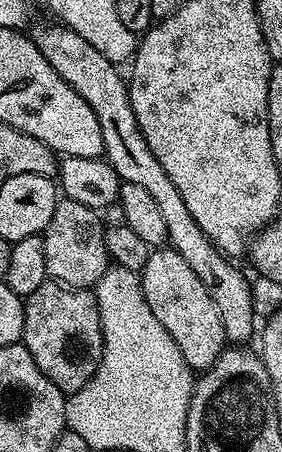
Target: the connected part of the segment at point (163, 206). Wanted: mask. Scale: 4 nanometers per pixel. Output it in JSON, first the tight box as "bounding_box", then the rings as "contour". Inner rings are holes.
{"bounding_box":[29,20,257,343],"contour":[[[58,20],[47,21],[51,22],[41,23],[35,31],[30,31],[29,37],[35,41],[35,47],[41,52],[41,56],[45,56],[45,60],[49,60],[49,64],[57,72],[57,76],[61,76],[61,80],[65,80],[65,84],[72,86],[81,96],[81,100],[85,100],[85,104],[89,104],[89,108],[93,108],[93,116],[97,116],[97,124],[101,124],[101,140],[107,163],[114,168],[120,180],[129,184],[137,184],[141,188],[146,188],[150,193],[152,200],[157,204],[157,209],[161,211],[161,217],[165,220],[170,249],[176,250],[185,260],[185,264],[189,264],[189,268],[193,268],[193,272],[197,272],[201,284],[205,284],[209,296],[213,296],[213,304],[217,307],[217,316],[221,316],[221,324],[225,328],[228,343],[250,343],[247,341],[254,334],[256,337],[257,334],[255,298],[251,295],[251,286],[247,283],[246,276],[235,267],[238,265],[226,254],[220,252],[209,240],[209,236],[205,236],[205,232],[201,232],[201,228],[197,228],[197,220],[193,220],[189,207],[185,205],[185,200],[181,200],[181,192],[177,192],[173,180],[169,180],[169,172],[165,172],[165,168],[161,168],[161,163],[157,161],[157,156],[153,156],[153,152],[149,152],[149,144],[145,144],[145,136],[137,124],[137,116],[133,116],[133,104],[128,83],[125,81],[124,75],[123,78],[119,75],[120,67],[105,56],[101,56],[101,52],[97,52],[97,48],[93,48],[93,44],[89,44],[89,40],[85,40],[85,36],[73,32]]]}

